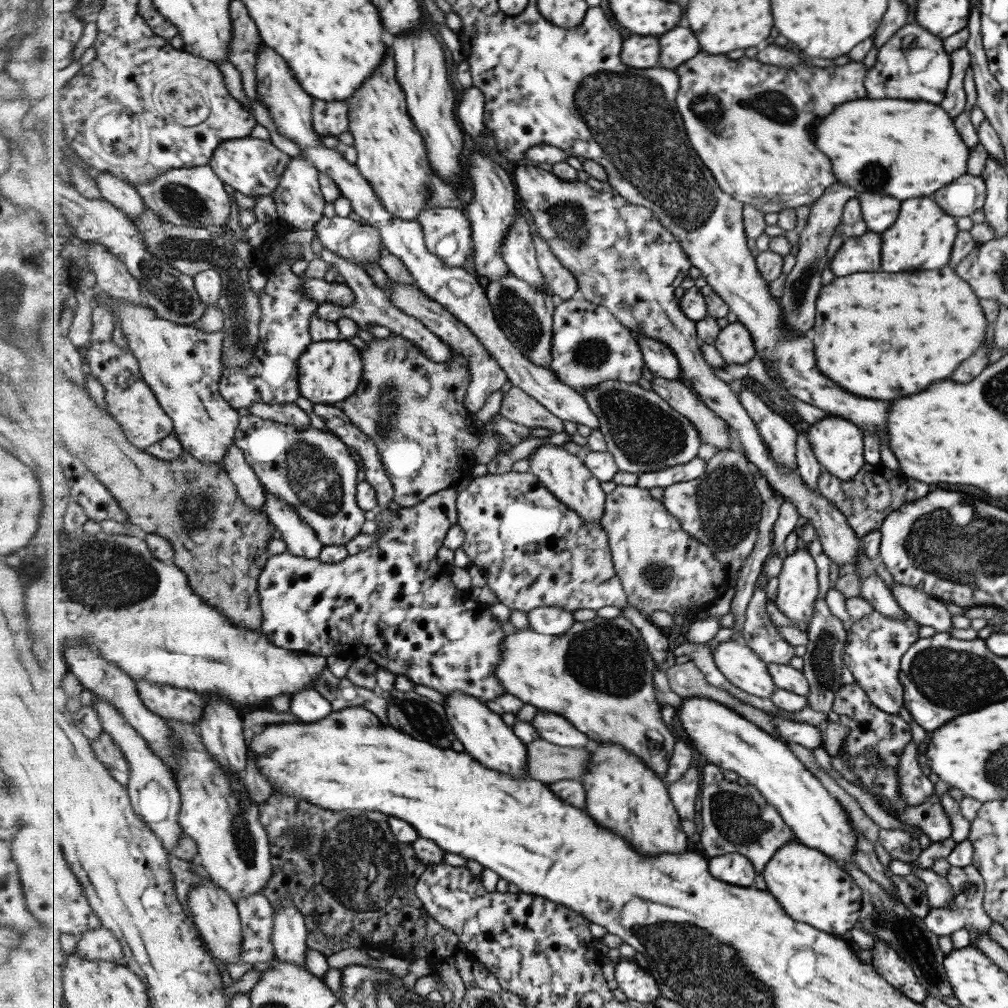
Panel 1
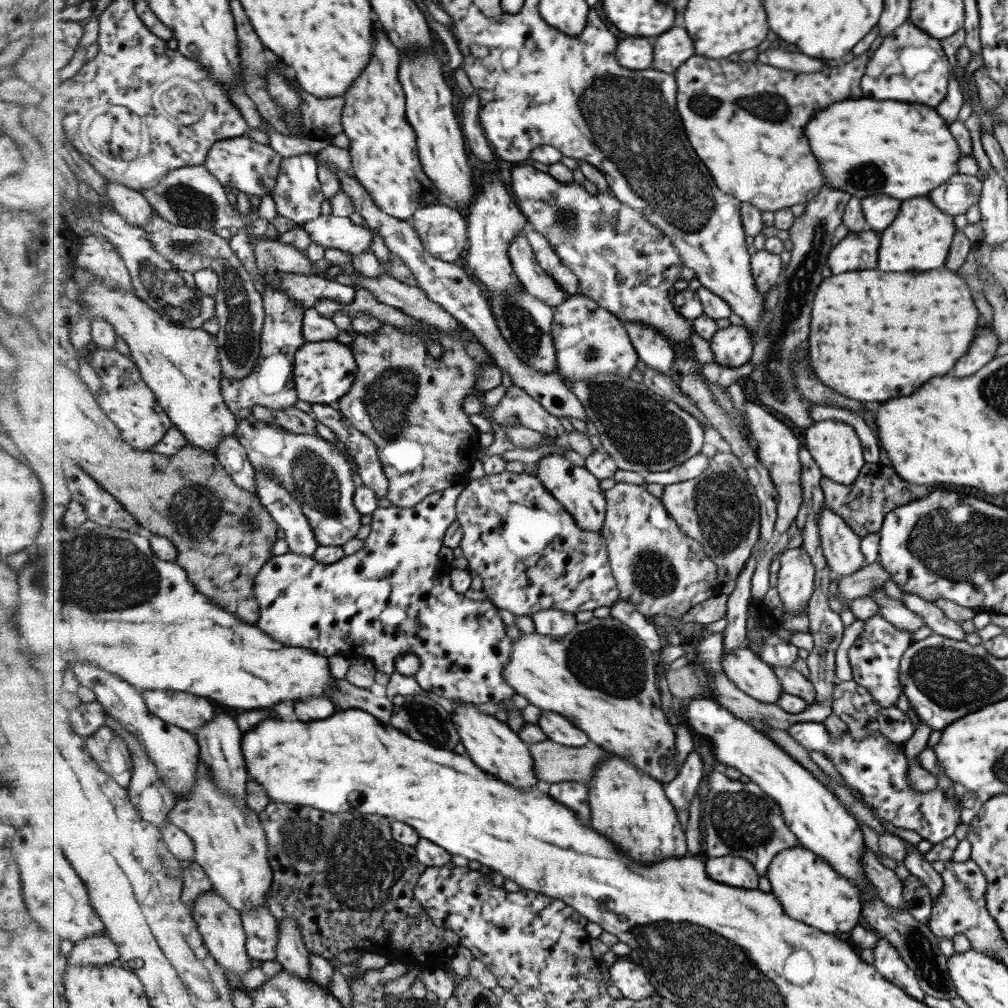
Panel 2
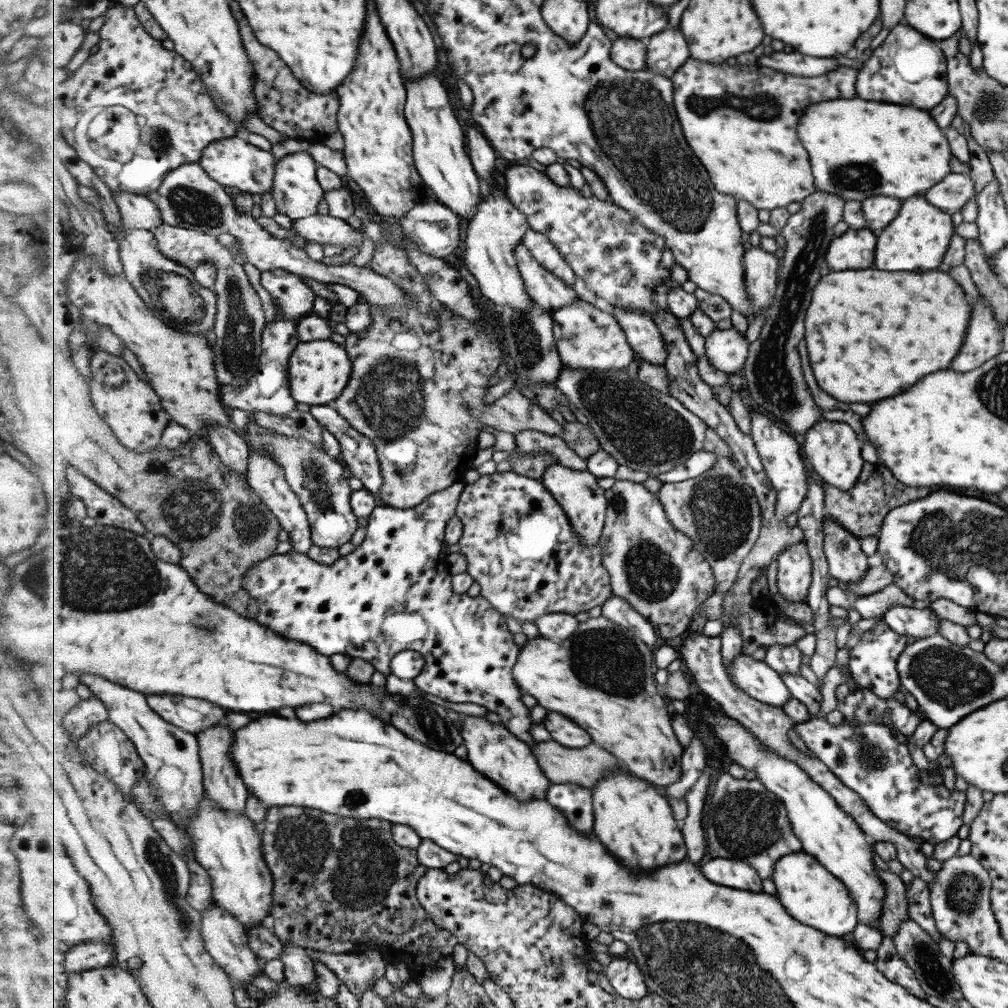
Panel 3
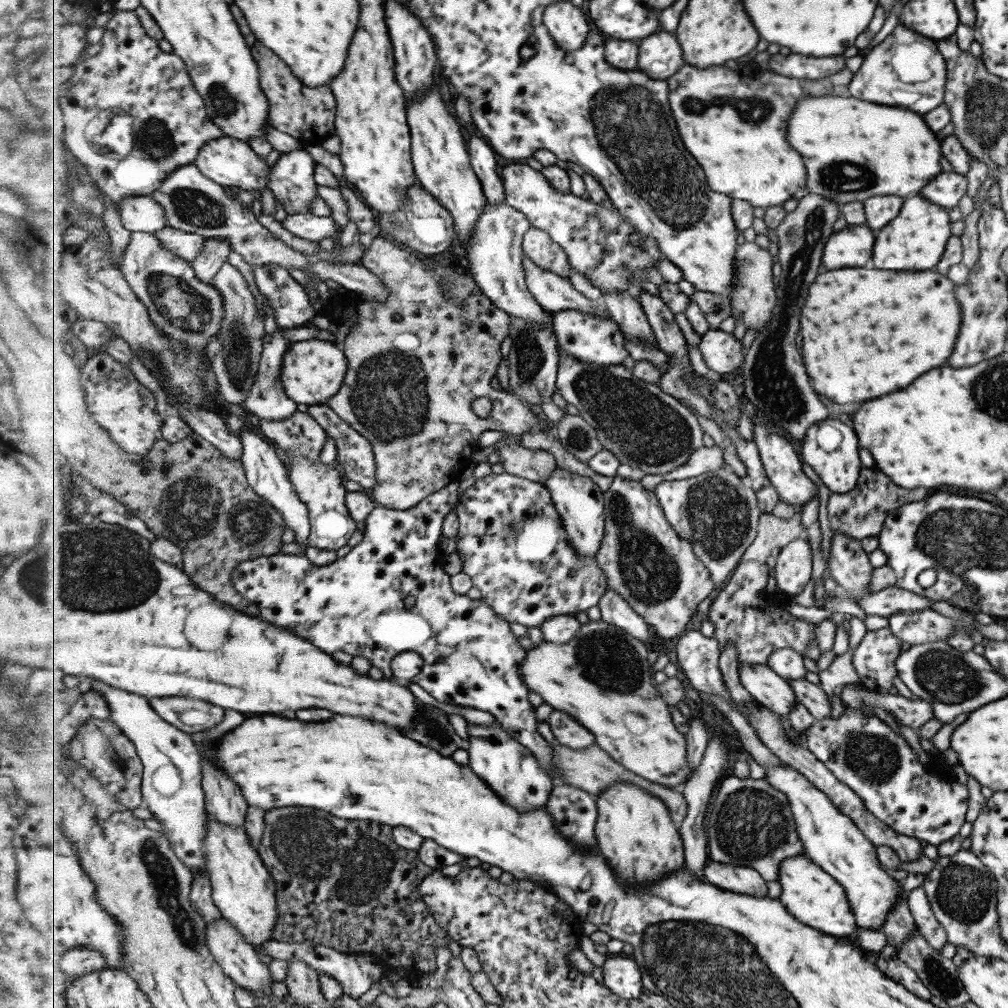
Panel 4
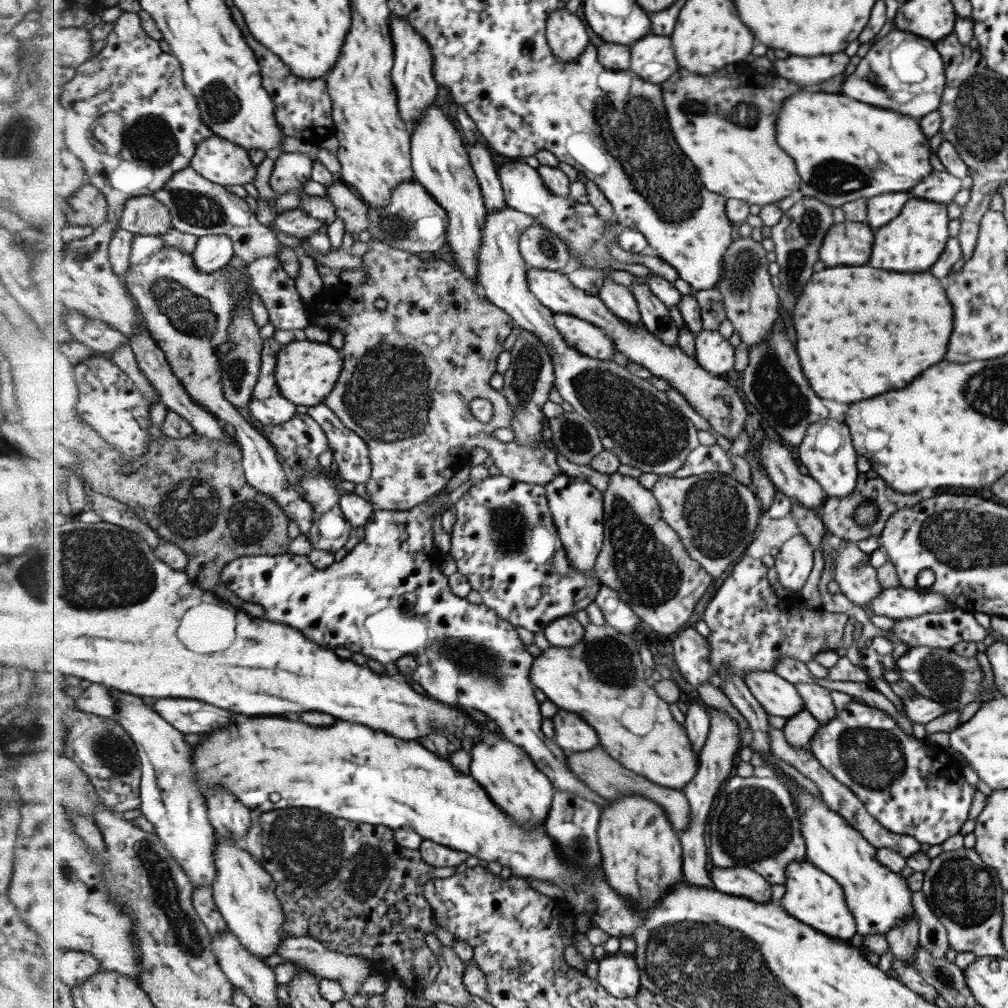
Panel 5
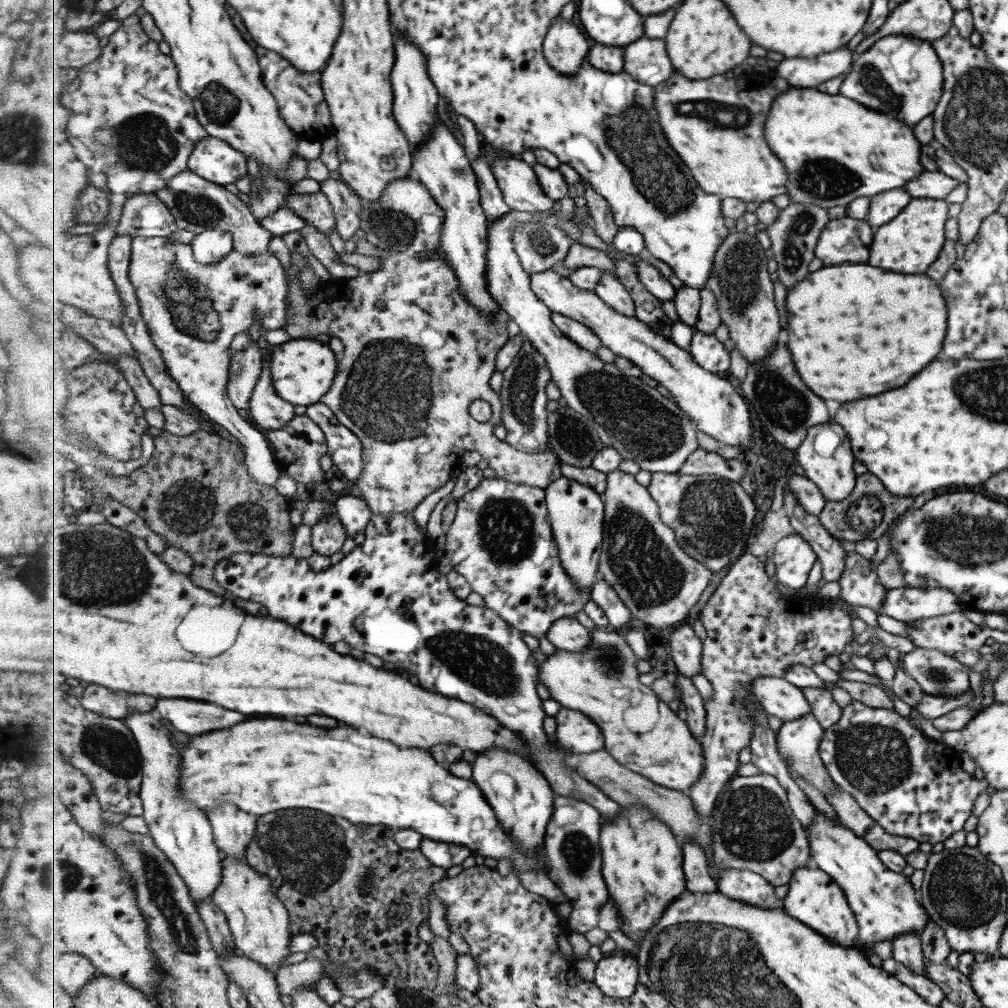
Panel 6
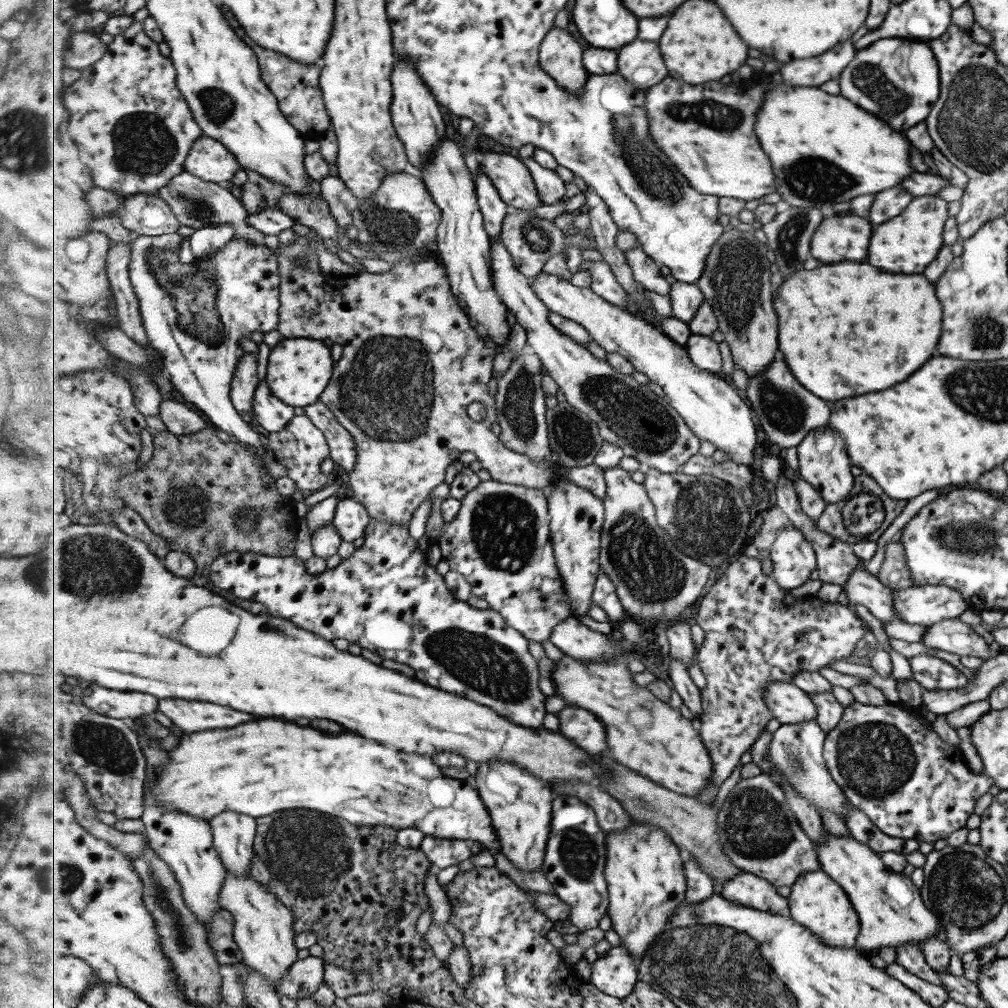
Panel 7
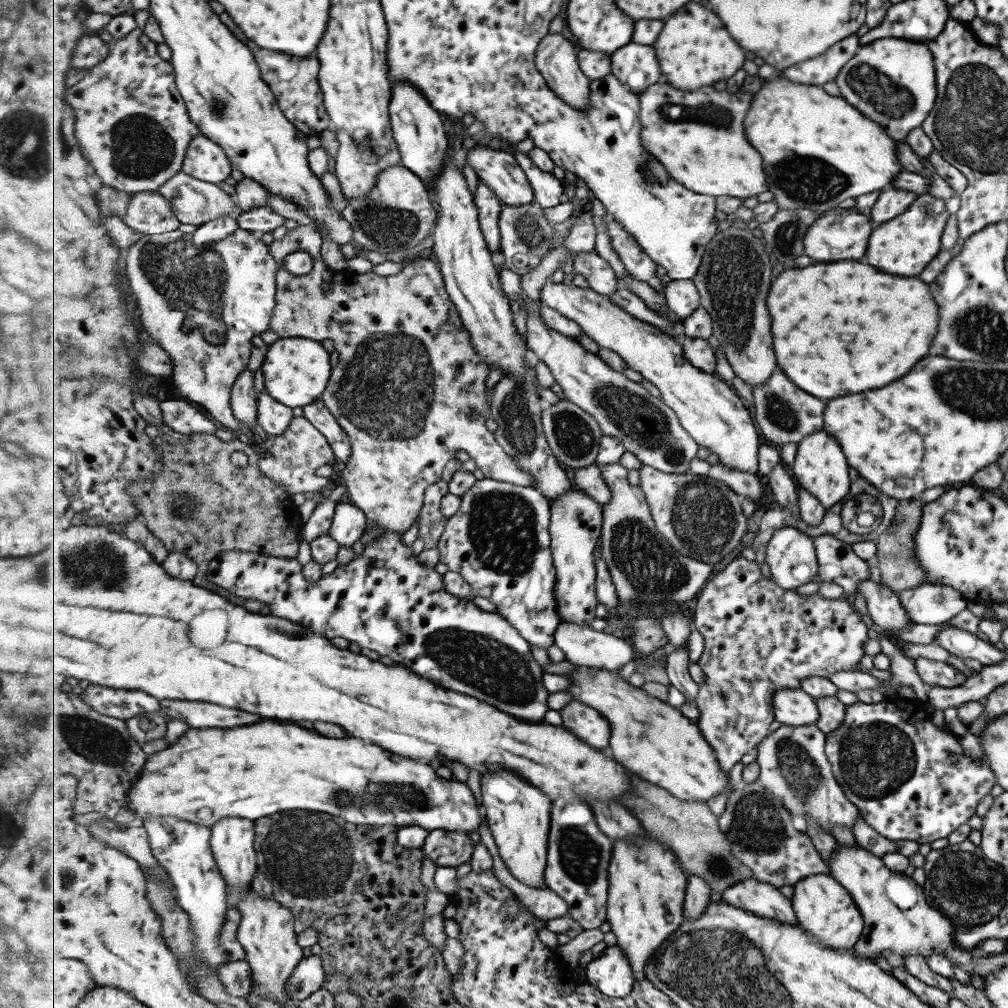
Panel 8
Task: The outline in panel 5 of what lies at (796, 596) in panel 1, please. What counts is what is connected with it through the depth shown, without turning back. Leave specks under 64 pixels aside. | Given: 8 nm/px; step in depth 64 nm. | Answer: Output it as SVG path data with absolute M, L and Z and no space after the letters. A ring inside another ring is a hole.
M803 534L794 536L783 543L775 557L775 568L781 586L796 594L811 574L813 548Z

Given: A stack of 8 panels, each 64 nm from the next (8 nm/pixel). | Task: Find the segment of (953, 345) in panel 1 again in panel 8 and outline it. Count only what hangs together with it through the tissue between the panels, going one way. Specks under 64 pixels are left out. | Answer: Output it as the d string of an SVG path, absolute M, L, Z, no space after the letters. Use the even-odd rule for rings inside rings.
M833 262L785 270L775 278L767 306L771 306L779 368L815 398L835 398L873 390L901 378L907 368L927 354L929 342L937 330L937 306L919 278L883 274L859 262Z

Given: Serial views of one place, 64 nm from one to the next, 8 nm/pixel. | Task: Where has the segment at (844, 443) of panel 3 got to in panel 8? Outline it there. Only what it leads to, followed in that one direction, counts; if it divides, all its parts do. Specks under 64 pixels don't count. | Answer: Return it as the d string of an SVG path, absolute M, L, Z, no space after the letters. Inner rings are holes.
M823 431L813 433L797 444L794 465L790 468L796 484L806 488L819 501L823 508L829 508L845 499L850 492L850 482L853 474L841 446L830 434Z

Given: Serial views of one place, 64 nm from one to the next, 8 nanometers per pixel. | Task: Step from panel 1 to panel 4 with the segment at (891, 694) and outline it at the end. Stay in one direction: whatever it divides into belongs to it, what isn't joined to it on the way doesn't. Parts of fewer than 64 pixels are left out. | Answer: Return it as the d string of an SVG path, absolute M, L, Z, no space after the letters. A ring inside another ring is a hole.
M887 627L867 631L852 655L852 665L863 688L887 693L892 686L891 679L896 675L894 660L900 654L901 642Z

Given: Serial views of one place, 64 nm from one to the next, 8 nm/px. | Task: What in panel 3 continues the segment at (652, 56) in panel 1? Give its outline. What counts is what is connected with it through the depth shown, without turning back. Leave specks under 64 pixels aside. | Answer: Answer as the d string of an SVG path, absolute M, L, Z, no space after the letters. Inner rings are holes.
M615 37L611 58L627 70L643 70L646 68L647 45L647 40Z

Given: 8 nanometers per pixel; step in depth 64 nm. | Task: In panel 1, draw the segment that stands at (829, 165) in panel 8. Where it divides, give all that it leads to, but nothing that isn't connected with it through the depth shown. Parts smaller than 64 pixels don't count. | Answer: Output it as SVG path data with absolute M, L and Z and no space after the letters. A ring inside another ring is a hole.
M862 98L843 102L839 110L826 114L823 122L815 124L815 146L829 158L835 180L861 192L887 194L897 200L930 197L938 188L948 185L964 175L965 160L970 151L953 127L951 117L937 104L925 101L899 100L898 98Z

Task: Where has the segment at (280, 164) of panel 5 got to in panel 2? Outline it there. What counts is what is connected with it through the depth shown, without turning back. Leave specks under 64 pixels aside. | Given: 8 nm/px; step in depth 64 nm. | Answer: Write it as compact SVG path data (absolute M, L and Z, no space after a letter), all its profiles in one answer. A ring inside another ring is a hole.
M312 153L283 159L277 184L270 194L276 202L279 215L291 219L299 226L321 216L321 206L328 198L322 189L322 181L318 177L319 167L317 156Z

